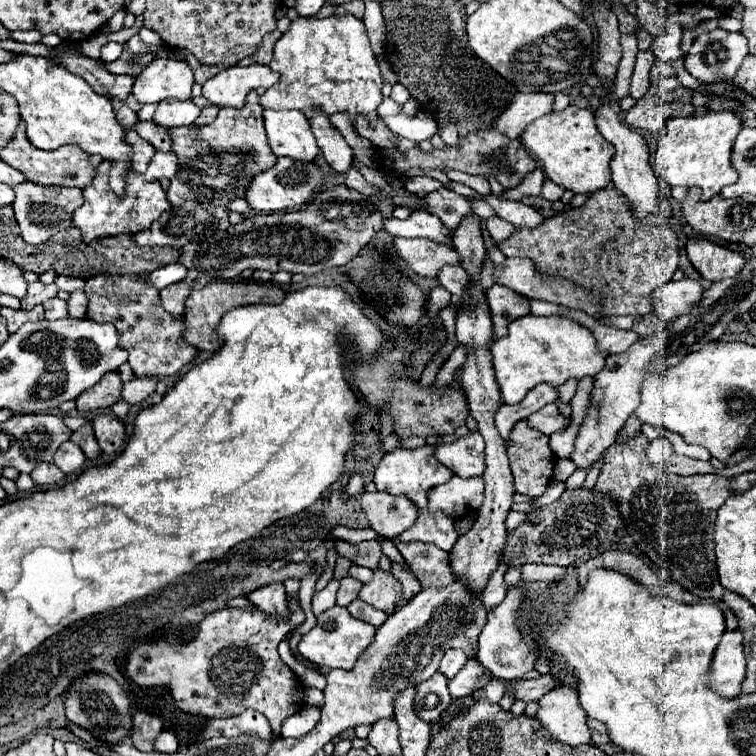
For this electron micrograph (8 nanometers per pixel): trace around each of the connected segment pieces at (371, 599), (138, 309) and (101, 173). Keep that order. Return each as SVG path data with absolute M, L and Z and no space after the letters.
M375 570L375 576L369 584L365 584L359 592L359 598L377 610L385 610L387 614L397 612L399 598L401 598L401 584L387 572Z
M145 274L91 276L85 284L85 294L89 298L87 318L113 322L121 332L121 346L129 350L129 364L135 376L171 376L195 358L197 350L183 342L183 316L175 318L163 310L159 292L145 284Z
M103 160L97 166L97 174L89 186L83 188L85 202L81 208L73 212L73 224L83 232L83 240L91 242L95 238L105 238L105 236L119 236L119 234L133 234L139 230L145 230L151 226L153 220L161 216L161 212L169 210L171 204L167 200L167 192L161 188L159 180L145 180L143 174L133 172L127 178L127 188L125 196L117 196L109 188L109 160Z

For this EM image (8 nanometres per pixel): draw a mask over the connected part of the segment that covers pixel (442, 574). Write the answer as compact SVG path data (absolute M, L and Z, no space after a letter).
M399 541L396 547L423 588L447 588L455 582L445 550L423 542Z

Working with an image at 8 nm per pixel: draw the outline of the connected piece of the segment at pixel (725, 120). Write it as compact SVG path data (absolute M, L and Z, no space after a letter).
M707 110L703 114L693 114L685 118L669 118L665 128L657 134L659 148L657 148L657 164L655 164L655 174L667 182L669 186L699 186L703 190L703 200L709 200L721 192L727 184L733 184L737 180L737 172L731 166L731 148L733 140L741 132L743 124L739 120L739 114L735 110Z

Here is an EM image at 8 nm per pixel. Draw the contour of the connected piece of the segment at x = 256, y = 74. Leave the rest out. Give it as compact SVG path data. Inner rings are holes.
M231 66L203 84L203 96L215 106L243 108L245 96L255 88L269 88L279 80L279 74L269 66Z

